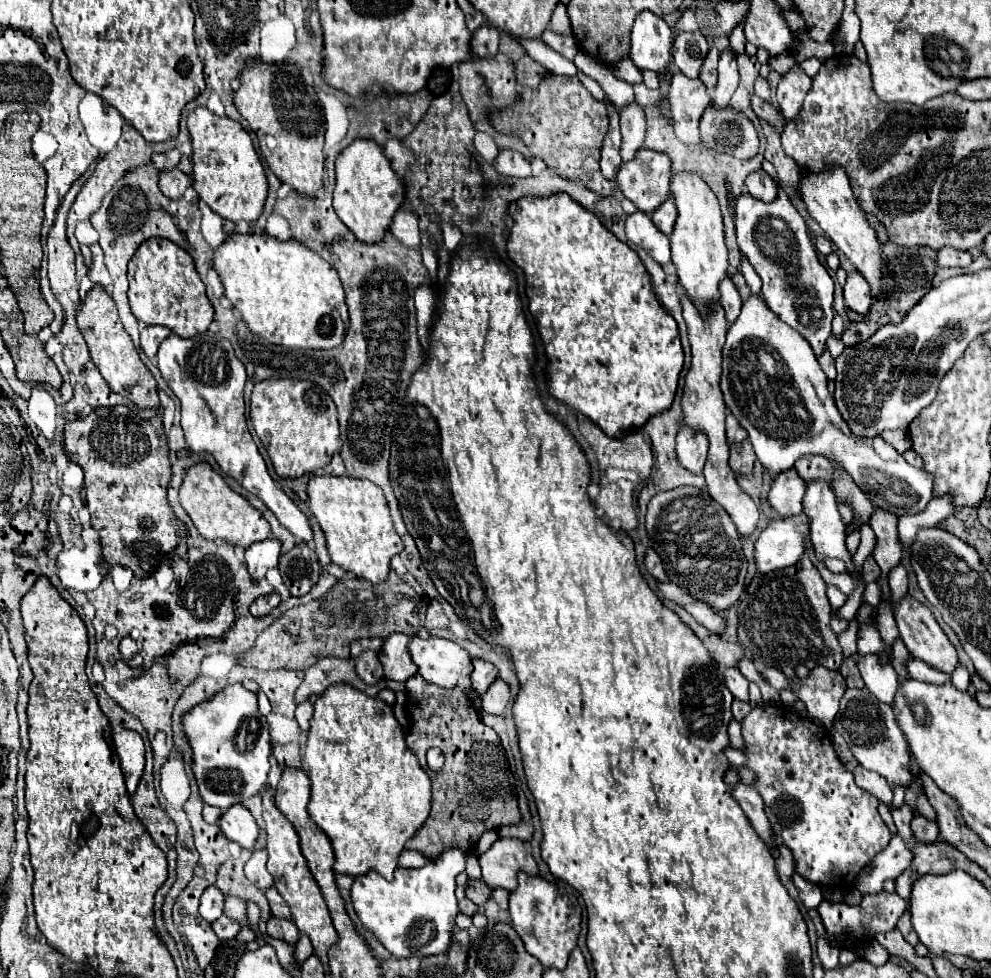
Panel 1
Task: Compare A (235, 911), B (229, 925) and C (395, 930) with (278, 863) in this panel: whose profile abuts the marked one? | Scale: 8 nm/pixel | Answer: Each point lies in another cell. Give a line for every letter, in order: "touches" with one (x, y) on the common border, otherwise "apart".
A: apart
B: apart
C: apart

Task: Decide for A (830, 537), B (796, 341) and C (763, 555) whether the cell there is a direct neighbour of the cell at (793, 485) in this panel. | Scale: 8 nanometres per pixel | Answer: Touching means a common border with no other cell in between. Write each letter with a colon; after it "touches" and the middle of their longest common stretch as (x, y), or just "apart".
A: touches (802, 498)
B: touches (783, 470)
C: touches (789, 517)

